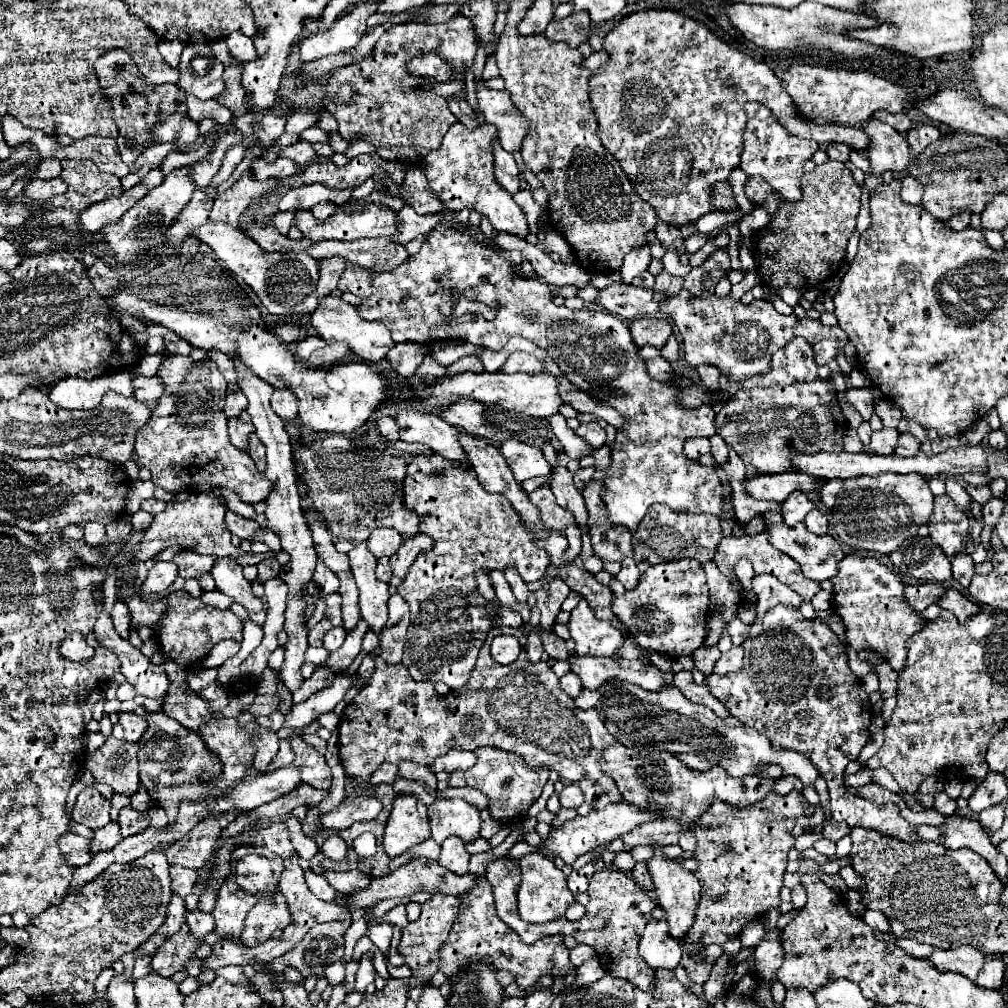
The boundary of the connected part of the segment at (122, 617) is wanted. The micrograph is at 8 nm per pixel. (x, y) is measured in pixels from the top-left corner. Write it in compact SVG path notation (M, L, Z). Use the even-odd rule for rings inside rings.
M120 599L116 601L116 605L112 609L112 621L114 621L114 629L118 631L118 635L122 639L126 639L128 637L128 625L130 625L130 613L128 613L124 601L120 601Z

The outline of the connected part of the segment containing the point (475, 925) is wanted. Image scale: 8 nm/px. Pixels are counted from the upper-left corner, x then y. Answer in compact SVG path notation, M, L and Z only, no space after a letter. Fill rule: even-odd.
M478 877L478 885L464 897L460 897L460 917L454 923L446 943L440 949L440 971L444 971L450 979L462 971L470 961L486 961L492 963L496 969L508 969L514 977L520 989L528 989L534 985L542 975L560 975L566 973L564 985L574 983L574 965L568 959L568 949L564 945L564 937L550 935L534 945L526 945L520 941L520 937L496 915L494 895L492 887L486 877Z

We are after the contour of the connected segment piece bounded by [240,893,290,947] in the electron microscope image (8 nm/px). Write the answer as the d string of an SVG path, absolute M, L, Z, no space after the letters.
M276 893L274 901L258 903L254 905L244 921L244 931L242 931L242 943L246 947L256 947L270 939L270 935L276 929L284 929L290 923L290 911L286 907L286 899Z

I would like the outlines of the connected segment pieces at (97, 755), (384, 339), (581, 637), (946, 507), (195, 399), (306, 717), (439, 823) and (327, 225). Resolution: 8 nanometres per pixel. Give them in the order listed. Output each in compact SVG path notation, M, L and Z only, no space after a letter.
M108 737L100 749L86 759L96 783L106 783L114 793L132 795L138 789L138 743Z
M324 297L320 301L320 305L316 307L314 313L310 313L310 325L316 329L316 335L324 341L324 343L336 343L336 341L344 341L346 345L350 345L350 349L366 361L380 361L386 357L388 349L394 345L390 331L382 325L382 321L364 321L362 317L358 317L358 313L354 311L354 307L346 301L342 301L340 297Z
M584 599L572 609L568 627L572 639L576 641L576 655L620 659L618 649L622 645L622 633L608 621L598 619Z
M948 495L936 497L934 515L928 523L928 529L932 541L938 547L942 547L942 551L948 557L954 557L958 555L958 551L964 551L968 527L970 527L968 515Z
M192 349L190 355L170 355L162 361L156 377L164 385L164 393L158 401L158 405L152 409L150 421L136 433L136 443L134 443L134 453L136 453L136 463L140 467L150 469L152 473L152 483L166 489L168 493L182 493L182 491L192 491L192 493L214 493L220 495L220 489L228 489L236 493L244 503L258 503L270 495L270 481L264 477L266 469L266 457L264 457L264 445L258 441L258 437L252 433L250 443L248 443L248 457L246 451L236 449L230 445L228 439L228 429L226 429L226 415L224 415L224 399L226 399L226 389L228 383L216 369L216 365L208 359L206 351L202 349Z
M338 673L332 687L316 691L302 703L294 703L290 713L284 719L284 727L302 729L302 727L308 727L312 721L316 721L322 713L334 711L334 707L344 699L350 685L352 685L352 675Z
M438 799L428 807L432 839L442 845L448 837L474 841L480 835L480 811L464 799Z
M366 203L366 205L338 205L334 215L320 221L312 215L310 209L296 209L294 225L302 231L302 235L310 241L322 241L322 239L338 239L338 241L356 241L364 237L386 237L394 241L400 233L398 223L398 211L382 205L382 203Z

